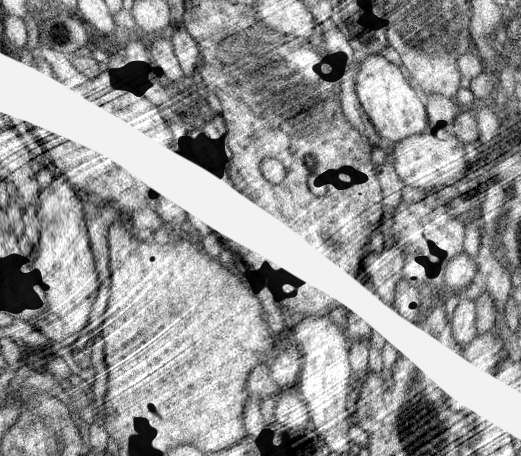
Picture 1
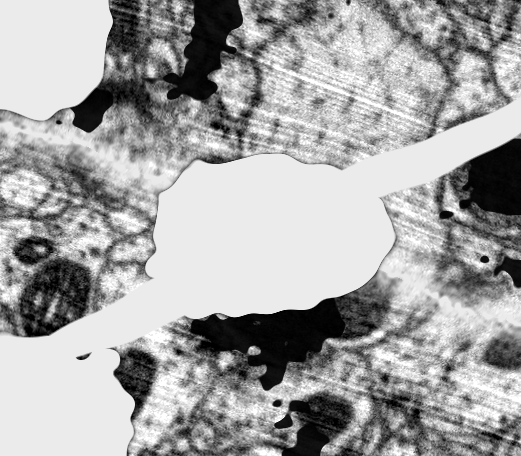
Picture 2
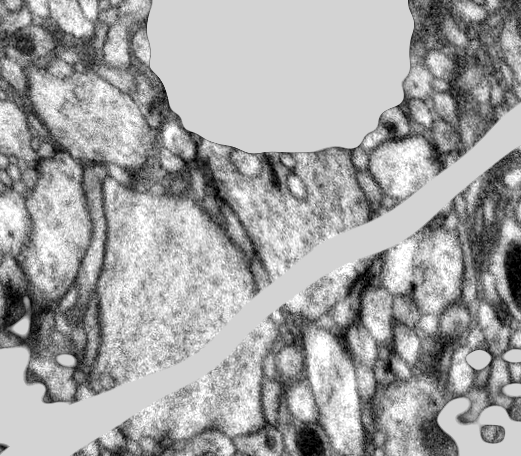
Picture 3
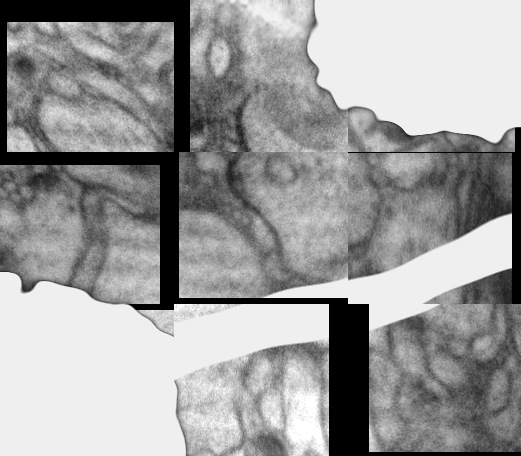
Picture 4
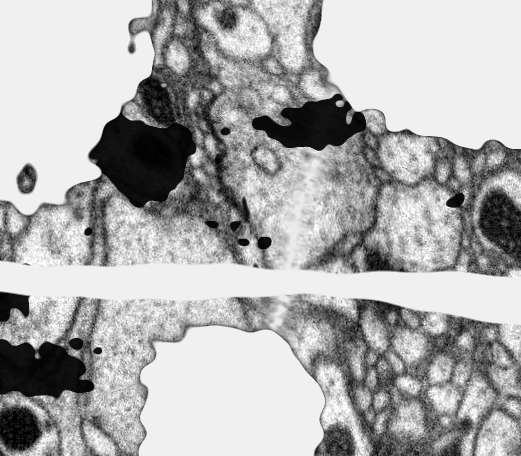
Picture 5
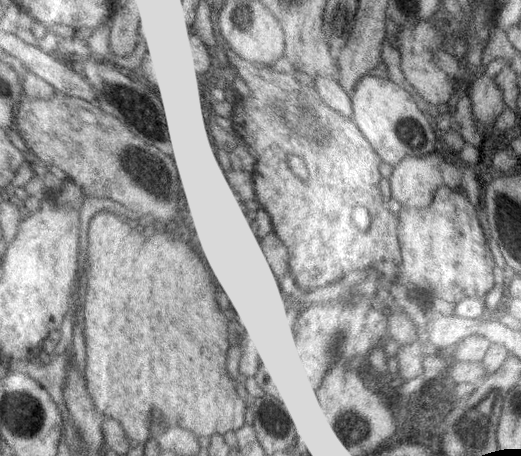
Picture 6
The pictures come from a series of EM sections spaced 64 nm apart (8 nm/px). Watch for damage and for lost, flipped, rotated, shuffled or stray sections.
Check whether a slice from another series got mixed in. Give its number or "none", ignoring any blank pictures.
2

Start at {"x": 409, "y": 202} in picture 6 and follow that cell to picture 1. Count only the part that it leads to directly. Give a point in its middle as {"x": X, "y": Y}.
{"x": 428, "y": 161}

